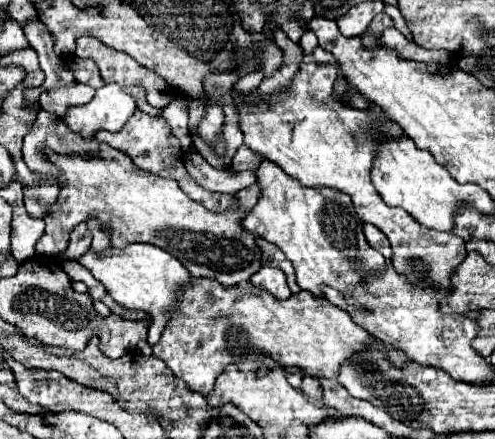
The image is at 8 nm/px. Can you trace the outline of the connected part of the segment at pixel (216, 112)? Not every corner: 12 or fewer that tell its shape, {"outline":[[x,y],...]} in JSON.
{"outline":[[208,106],[198,134],[214,140],[222,132],[224,114],[220,106]]}

